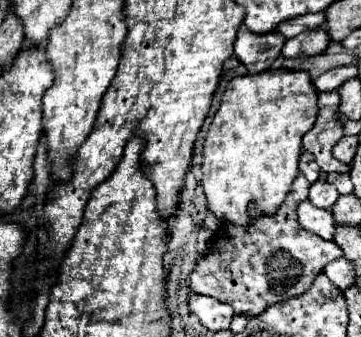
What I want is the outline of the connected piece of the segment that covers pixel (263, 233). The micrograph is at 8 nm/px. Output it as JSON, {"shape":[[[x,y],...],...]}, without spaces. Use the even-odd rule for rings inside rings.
{"shape":[[[298,175],[296,181],[292,183],[292,189],[290,189],[286,201],[278,207],[278,211],[274,215],[258,215],[258,213],[250,215],[248,229],[234,227],[232,223],[222,223],[218,227],[214,239],[210,241],[208,253],[202,259],[198,259],[198,263],[190,275],[190,289],[194,293],[210,295],[218,301],[224,301],[234,307],[234,313],[246,313],[250,317],[262,313],[264,307],[270,303],[278,303],[278,301],[290,299],[294,295],[302,295],[310,287],[314,277],[324,269],[326,263],[342,257],[342,249],[334,241],[324,241],[318,235],[312,235],[298,225],[296,205],[308,197],[308,187],[310,187],[308,179]]]}

